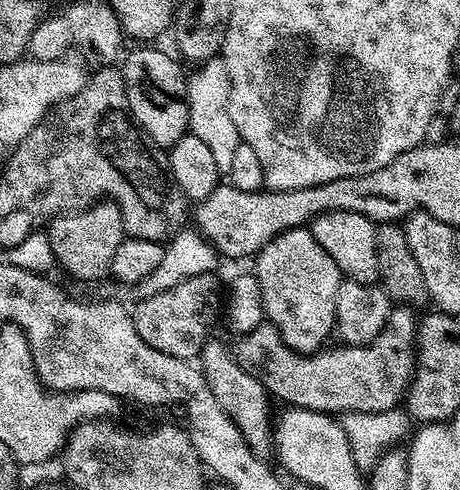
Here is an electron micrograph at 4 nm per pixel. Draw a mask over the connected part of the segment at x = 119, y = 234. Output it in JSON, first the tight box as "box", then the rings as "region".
{"box":[46,200,126,282],"region":[[[101,200],[51,219],[47,223],[46,233],[53,249],[55,265],[84,282],[96,282],[111,275],[114,252],[126,236],[122,212],[111,200]]]}

